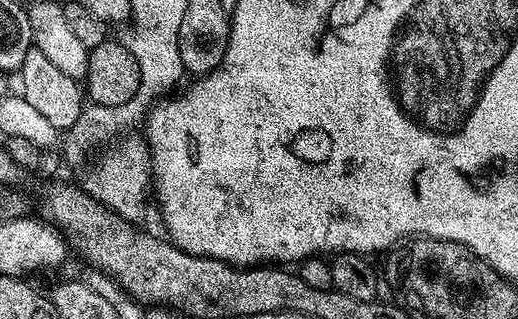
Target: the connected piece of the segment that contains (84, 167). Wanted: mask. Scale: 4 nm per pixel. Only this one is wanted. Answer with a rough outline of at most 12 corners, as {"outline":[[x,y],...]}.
{"outline":[[85,105],[65,133],[72,176],[153,238],[165,221],[149,200],[141,130],[151,107]]}

